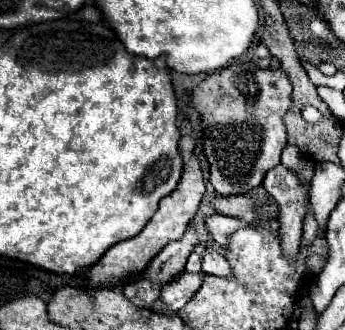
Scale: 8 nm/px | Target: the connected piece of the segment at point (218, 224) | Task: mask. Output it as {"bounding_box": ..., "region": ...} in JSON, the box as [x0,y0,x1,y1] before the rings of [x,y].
{"bounding_box":[206,213,248,247],"region":[[[214,213],[206,219],[206,227],[212,235],[212,239],[220,245],[220,247],[228,247],[230,243],[230,237],[234,231],[238,229],[244,229],[248,223],[244,219],[238,219],[238,217],[228,217],[228,215],[220,215],[220,213]]]}

